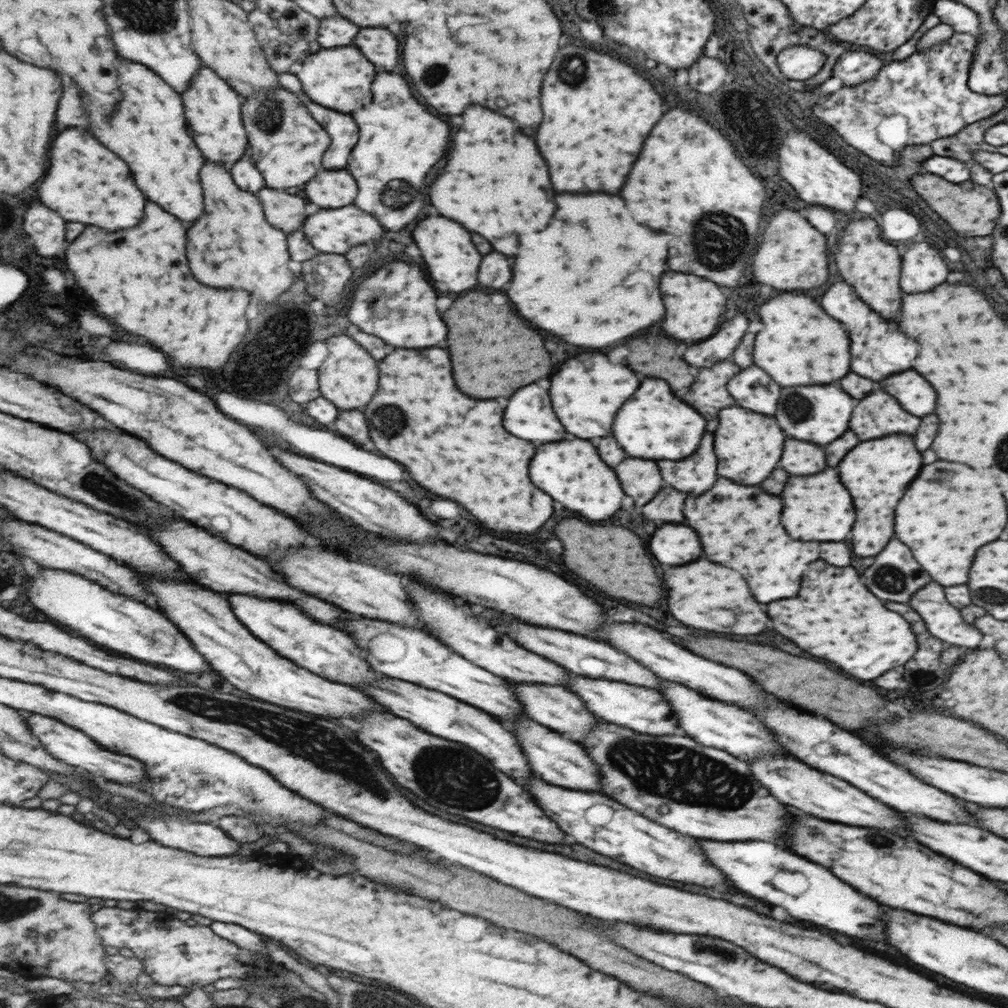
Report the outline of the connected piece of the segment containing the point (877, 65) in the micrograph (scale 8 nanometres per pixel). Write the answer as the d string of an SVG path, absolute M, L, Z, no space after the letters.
M867 50L845 52L833 64L833 76L841 78L841 84L855 86L865 80L871 80L883 68L883 60L879 54L871 54Z

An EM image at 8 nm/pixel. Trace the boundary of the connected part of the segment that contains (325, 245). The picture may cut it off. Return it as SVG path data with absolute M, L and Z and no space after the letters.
M347 206L339 210L321 210L313 214L311 220L307 220L305 232L309 240L315 244L315 248L319 248L323 254L349 254L353 246L357 248L359 244L375 242L383 236L383 228L379 226L379 222L355 206Z

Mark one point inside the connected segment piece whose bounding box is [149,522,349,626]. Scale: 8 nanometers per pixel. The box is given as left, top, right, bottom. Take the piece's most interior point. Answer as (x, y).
(214, 562)

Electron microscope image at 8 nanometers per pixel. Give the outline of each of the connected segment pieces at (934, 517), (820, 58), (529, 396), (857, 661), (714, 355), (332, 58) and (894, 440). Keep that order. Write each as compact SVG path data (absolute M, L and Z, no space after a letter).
M947 460L923 466L919 480L911 484L911 492L903 496L899 512L895 512L895 538L903 540L903 544L911 544L911 548L915 548L915 560L943 586L965 584L977 548L999 540L1005 526L1007 500L1003 492L987 484L973 468Z
M795 42L779 52L777 64L785 78L791 80L809 80L813 78L825 64L825 54L807 46L805 42Z
M529 384L519 388L515 396L507 400L507 432L531 442L559 442L573 440L563 426L555 420L547 390Z
M815 560L807 580L803 580L803 592L791 600L767 604L767 612L771 612L773 628L801 650L829 660L861 680L873 680L895 666L903 666L917 650L909 624L899 614L887 610L859 582L859 574L851 566L835 568Z
M735 316L733 320L723 322L723 328L719 328L711 340L703 340L703 344L693 344L687 348L687 364L693 368L709 368L715 362L729 358L743 338L745 330L747 320L743 316Z
M361 28L353 42L357 48L363 48L363 56L367 56L367 62L361 52L353 46L343 48L321 48L317 54L311 54L307 62L299 68L297 76L301 78L305 92L321 106L335 108L339 112L353 112L359 106L369 102L369 86L375 78L375 66L379 64L385 70L393 70L399 54L397 54L397 40L383 28Z
M883 436L879 440L867 440L859 442L853 450L849 450L843 456L843 466L839 462L839 480L849 490L851 496L855 496L855 508L859 508L859 520L855 520L855 532L851 532L851 550L857 556L873 556L881 552L881 548L887 544L887 540L893 536L893 510L903 496L909 482L917 476L921 468L921 454L913 446L911 436Z

